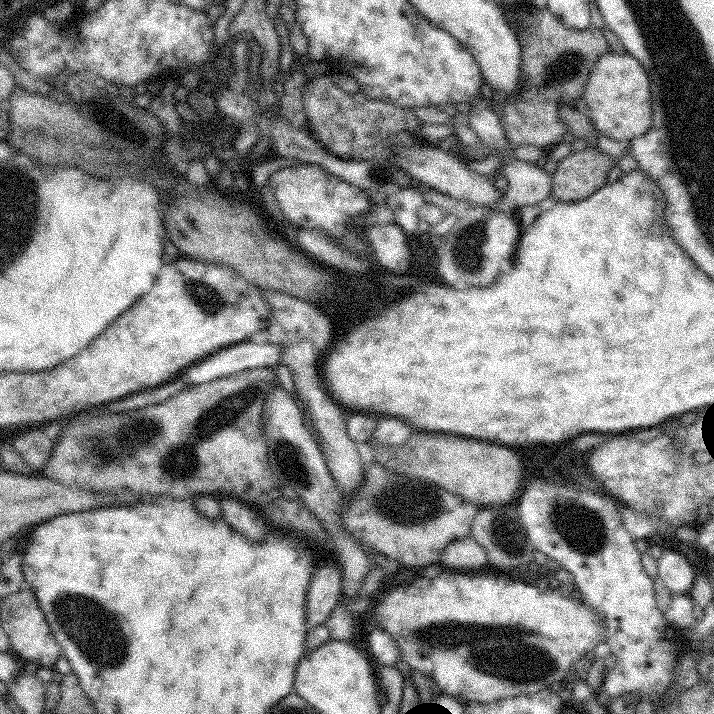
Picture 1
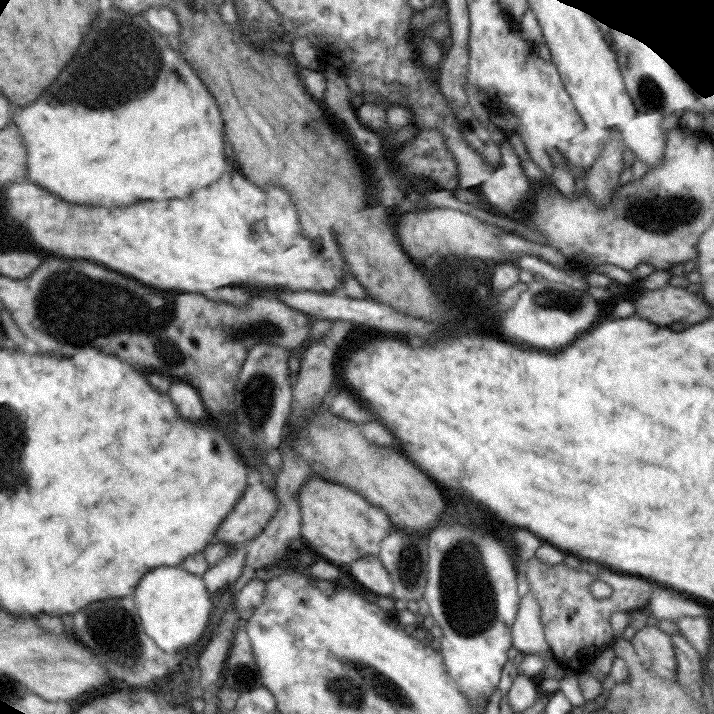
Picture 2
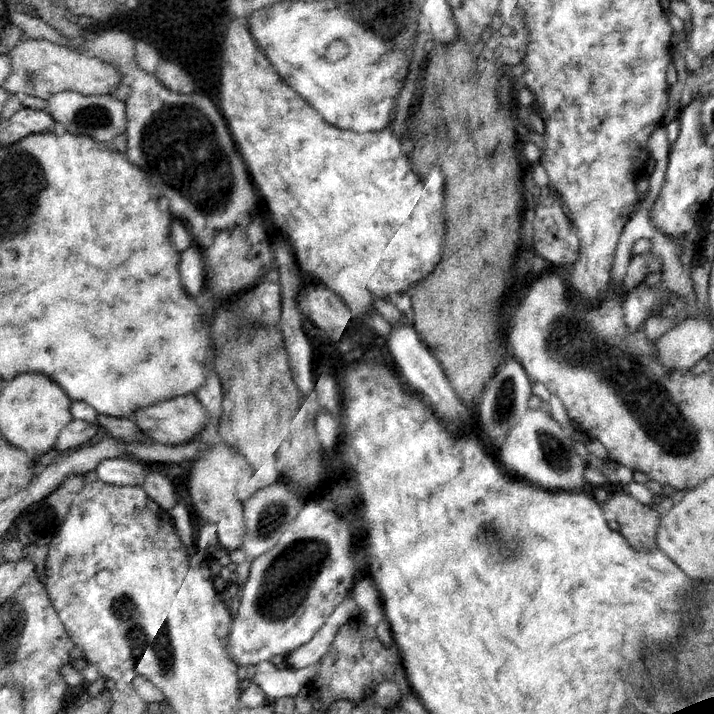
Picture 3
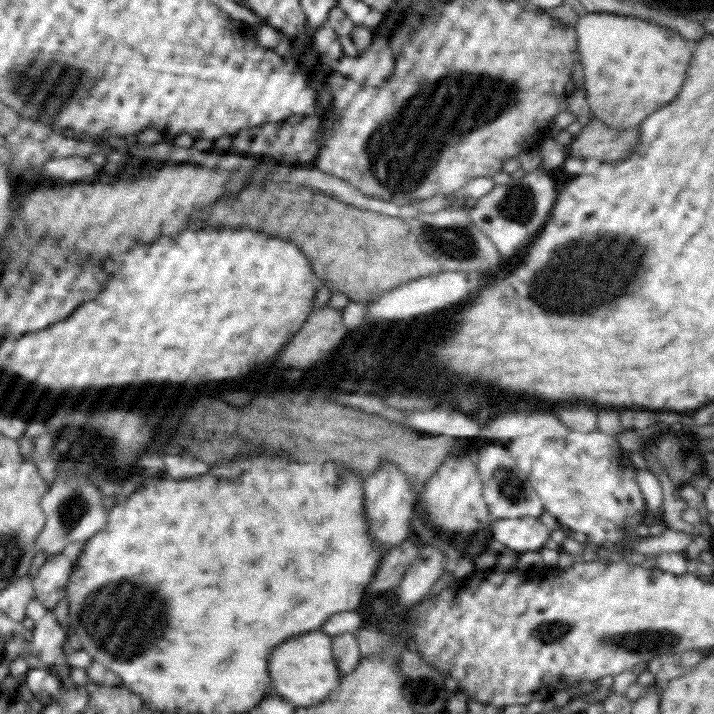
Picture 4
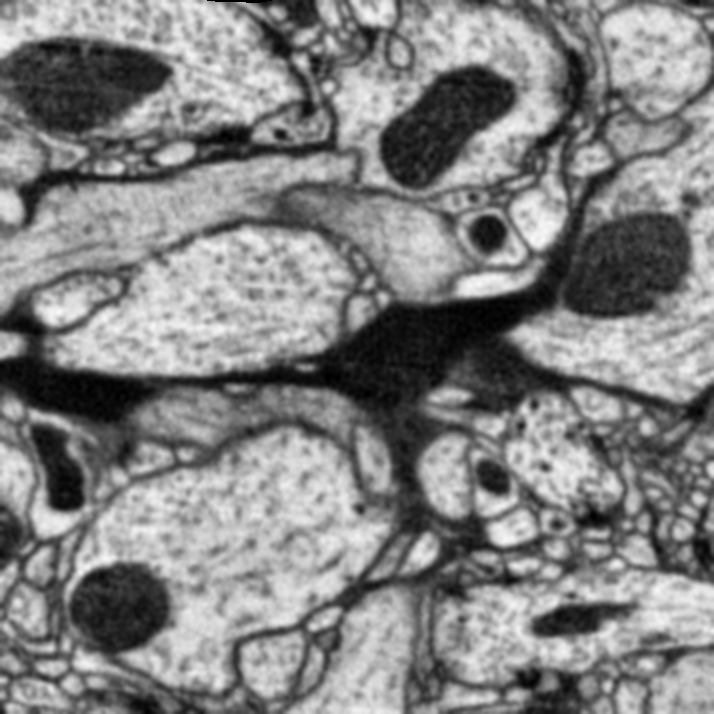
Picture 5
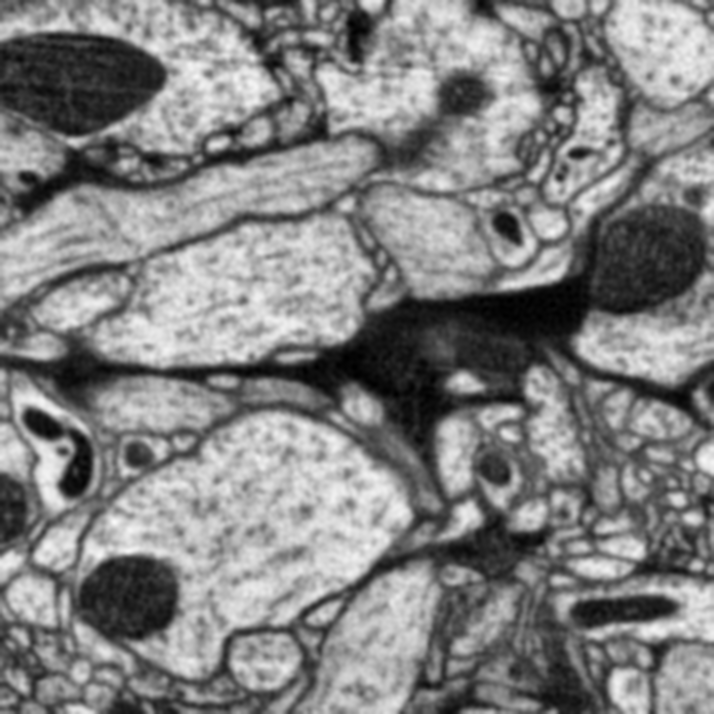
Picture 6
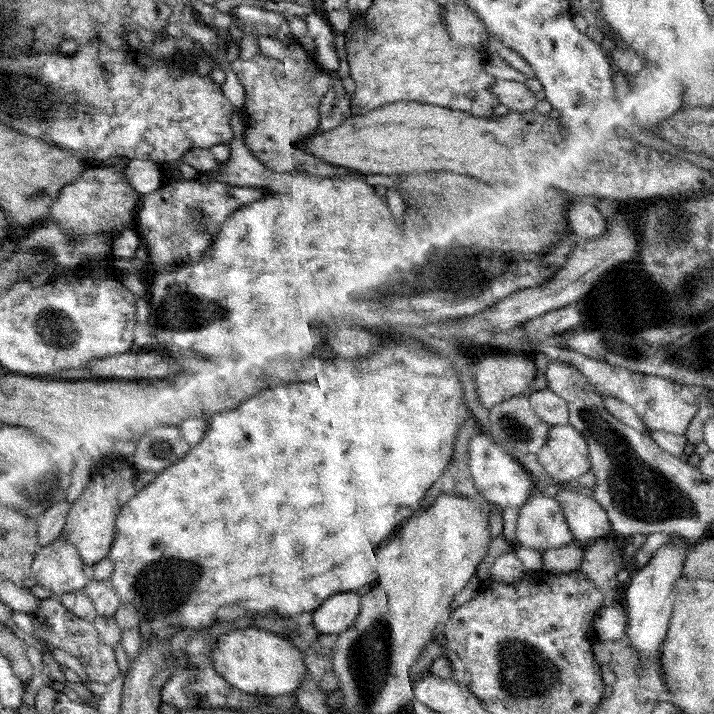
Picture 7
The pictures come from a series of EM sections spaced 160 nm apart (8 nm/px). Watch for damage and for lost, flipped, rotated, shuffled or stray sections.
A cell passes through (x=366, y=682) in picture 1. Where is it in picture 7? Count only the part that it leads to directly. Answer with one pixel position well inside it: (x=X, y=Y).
(x=265, y=666)

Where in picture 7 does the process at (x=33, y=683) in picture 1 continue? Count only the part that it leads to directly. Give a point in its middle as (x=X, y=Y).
(x=58, y=566)

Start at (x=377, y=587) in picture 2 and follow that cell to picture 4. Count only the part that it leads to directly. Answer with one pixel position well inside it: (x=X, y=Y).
(x=527, y=535)

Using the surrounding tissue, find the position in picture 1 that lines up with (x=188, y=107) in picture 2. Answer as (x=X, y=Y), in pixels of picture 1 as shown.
(x=90, y=221)

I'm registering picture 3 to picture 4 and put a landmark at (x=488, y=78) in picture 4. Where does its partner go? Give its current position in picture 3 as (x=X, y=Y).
(x=675, y=405)

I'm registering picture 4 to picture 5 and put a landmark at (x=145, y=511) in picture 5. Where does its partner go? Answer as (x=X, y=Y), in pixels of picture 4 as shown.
(x=163, y=511)

